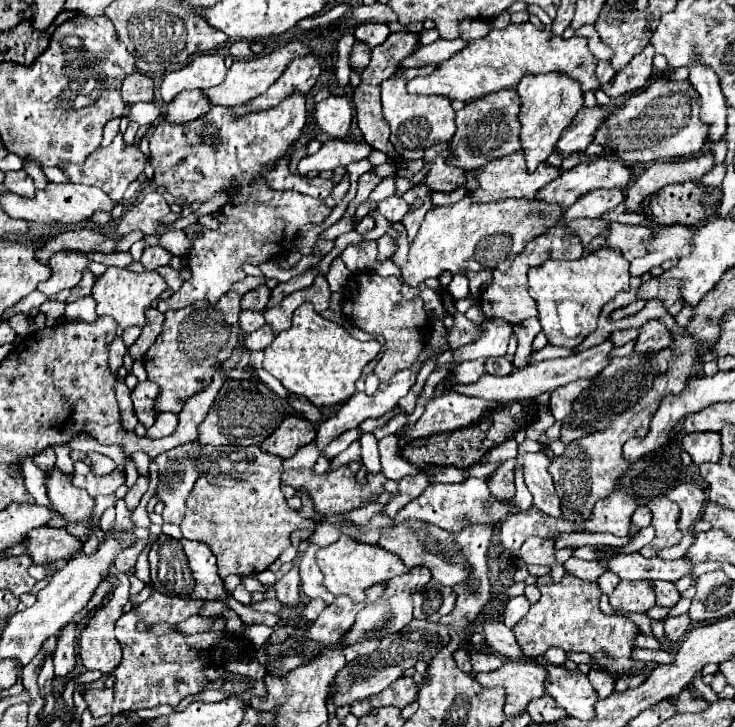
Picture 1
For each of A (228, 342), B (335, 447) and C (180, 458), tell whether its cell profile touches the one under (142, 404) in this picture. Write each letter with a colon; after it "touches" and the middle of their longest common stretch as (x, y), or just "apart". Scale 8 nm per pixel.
A: touches (157, 394)
B: apart
C: apart

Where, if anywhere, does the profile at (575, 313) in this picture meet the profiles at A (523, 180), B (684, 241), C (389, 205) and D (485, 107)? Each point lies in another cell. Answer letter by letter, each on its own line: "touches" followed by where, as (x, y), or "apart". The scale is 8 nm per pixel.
A: apart
B: touches (629, 269)
C: apart
D: apart

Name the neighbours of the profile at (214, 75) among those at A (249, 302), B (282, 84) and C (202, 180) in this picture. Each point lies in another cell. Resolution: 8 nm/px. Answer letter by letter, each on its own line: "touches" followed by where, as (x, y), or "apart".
A: apart
B: apart
C: apart

